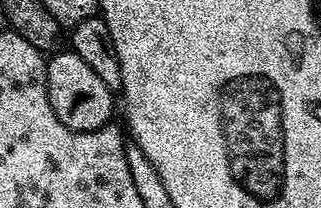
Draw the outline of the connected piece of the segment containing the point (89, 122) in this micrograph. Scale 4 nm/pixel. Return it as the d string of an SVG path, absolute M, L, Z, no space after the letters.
M58 50L47 59L46 89L52 114L56 114L56 118L60 118L64 126L68 126L68 130L77 132L100 130L115 119L115 93L110 92L108 86L104 86L102 79L80 58L80 54L69 50Z

